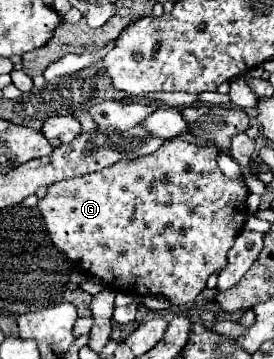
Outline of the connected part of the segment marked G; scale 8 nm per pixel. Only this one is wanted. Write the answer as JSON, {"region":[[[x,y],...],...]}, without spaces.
{"region":[[[172,138],[172,140],[166,140],[150,156],[140,156],[136,160],[122,160],[100,172],[92,172],[92,174],[86,174],[80,178],[70,178],[70,180],[48,186],[48,194],[38,200],[38,210],[42,212],[42,218],[46,222],[46,230],[50,234],[52,244],[68,260],[72,260],[82,272],[98,278],[106,288],[110,288],[114,292],[132,292],[136,296],[166,296],[168,300],[172,300],[174,306],[184,306],[184,304],[192,302],[206,288],[208,276],[220,274],[220,270],[226,266],[226,252],[232,248],[236,234],[240,234],[240,230],[244,228],[244,222],[246,222],[248,194],[250,194],[248,188],[240,180],[232,180],[226,174],[222,174],[222,170],[218,166],[218,150],[212,144],[198,146],[198,144],[186,142],[182,138]]]}

